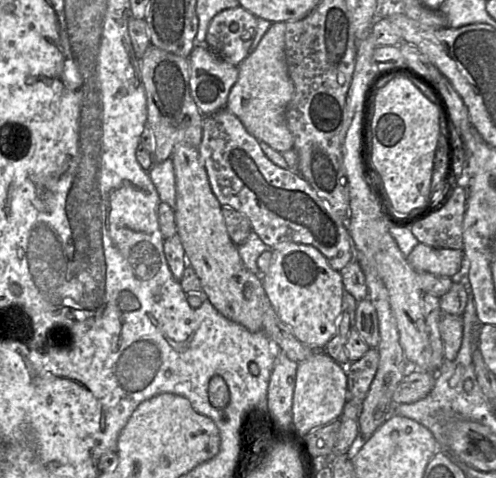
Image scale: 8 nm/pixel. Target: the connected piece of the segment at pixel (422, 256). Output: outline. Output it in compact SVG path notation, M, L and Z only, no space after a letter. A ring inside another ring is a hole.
M419 243L407 260L417 272L453 277L461 270L463 257L464 252L460 250L434 248Z

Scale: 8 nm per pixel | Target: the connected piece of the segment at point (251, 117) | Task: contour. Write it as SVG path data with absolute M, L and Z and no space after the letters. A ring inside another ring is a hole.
M273 22L259 44L250 52L238 67L239 73L232 86L227 100L227 108L237 116L245 128L258 141L263 141L278 152L285 152L293 148L294 139L285 118L286 108L294 94L294 85L289 75L285 54L285 22Z

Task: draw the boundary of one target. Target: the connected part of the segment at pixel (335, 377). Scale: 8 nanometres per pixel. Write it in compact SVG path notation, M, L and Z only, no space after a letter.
M324 350L316 351L307 360L298 363L292 406L292 426L305 436L314 429L339 419L348 399L346 366L336 362Z

